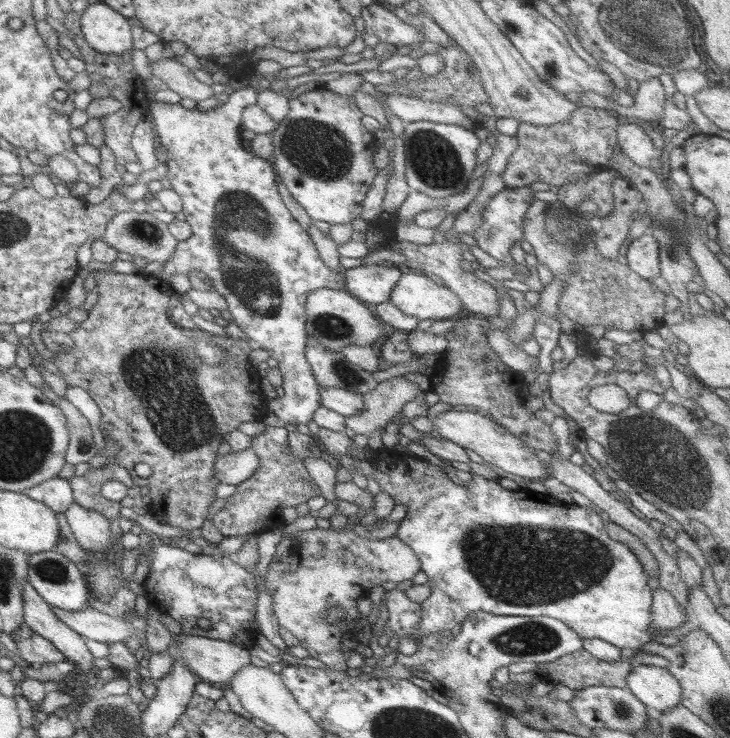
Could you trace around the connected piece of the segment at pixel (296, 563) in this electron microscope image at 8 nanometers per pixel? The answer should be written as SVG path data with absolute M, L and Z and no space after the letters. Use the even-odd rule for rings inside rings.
M346 527L340 531L300 531L294 540L298 552L284 558L274 556L265 576L264 587L271 595L274 614L279 626L298 638L310 658L319 659L329 670L345 672L347 660L340 651L340 640L352 628L354 619L362 615L358 599L368 597L372 587L412 581L420 572L418 558L398 538L360 539ZM334 607L342 607L344 616L330 622L326 613Z

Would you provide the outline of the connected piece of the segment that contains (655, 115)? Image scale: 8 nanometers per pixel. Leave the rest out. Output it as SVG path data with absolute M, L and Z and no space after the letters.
M652 78L640 83L638 92L633 96L634 104L630 107L619 108L623 118L633 117L655 123L662 115L665 108L665 91L660 80Z

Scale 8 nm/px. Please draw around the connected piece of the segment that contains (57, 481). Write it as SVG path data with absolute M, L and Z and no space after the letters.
M58 476L23 490L23 493L36 502L42 502L44 506L54 511L56 515L60 512L66 512L73 502L73 490L69 479Z

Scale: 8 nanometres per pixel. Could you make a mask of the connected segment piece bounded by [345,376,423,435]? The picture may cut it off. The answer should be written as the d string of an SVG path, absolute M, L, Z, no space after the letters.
M392 377L380 381L374 390L363 395L362 412L345 418L346 432L351 435L368 434L374 430L384 431L391 420L399 419L402 407L423 392L409 379Z

